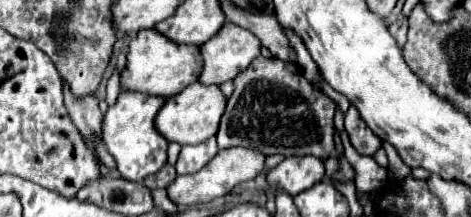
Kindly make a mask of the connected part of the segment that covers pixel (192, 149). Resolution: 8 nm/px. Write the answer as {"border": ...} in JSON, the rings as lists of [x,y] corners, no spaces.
{"border":[[[210,137],[208,141],[198,143],[198,145],[182,145],[180,157],[176,161],[178,175],[200,171],[216,153],[218,153],[216,137]]]}

